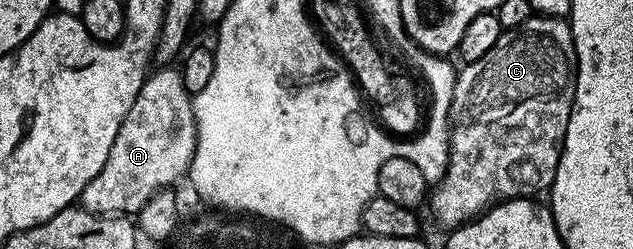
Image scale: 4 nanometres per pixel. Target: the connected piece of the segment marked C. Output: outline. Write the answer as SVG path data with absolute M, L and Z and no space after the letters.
M533 16L518 27L503 29L500 40L496 40L496 44L492 44L492 48L488 52L484 52L484 56L480 56L480 60L467 62L457 71L454 79L454 95L450 105L446 172L443 174L441 182L437 183L428 194L428 207L430 206L435 220L440 225L446 226L445 228L457 228L507 198L538 196L541 190L542 193L549 191L550 187L554 185L556 168L560 164L560 156L568 132L568 120L572 116L574 85L576 84L577 75L578 57L576 56L574 37L569 21L566 18L547 18L545 16Z

